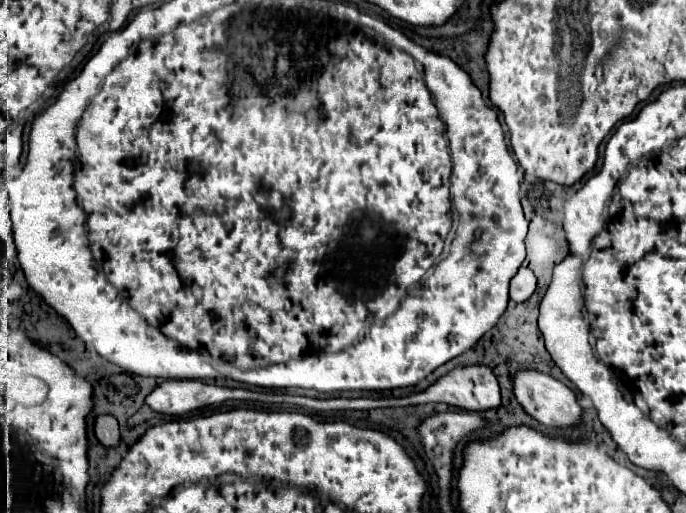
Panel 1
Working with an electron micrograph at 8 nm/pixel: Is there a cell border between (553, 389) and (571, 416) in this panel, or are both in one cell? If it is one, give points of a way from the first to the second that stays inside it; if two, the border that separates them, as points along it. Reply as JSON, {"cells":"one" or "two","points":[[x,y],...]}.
{"cells":"one","points":[[552,409]]}

